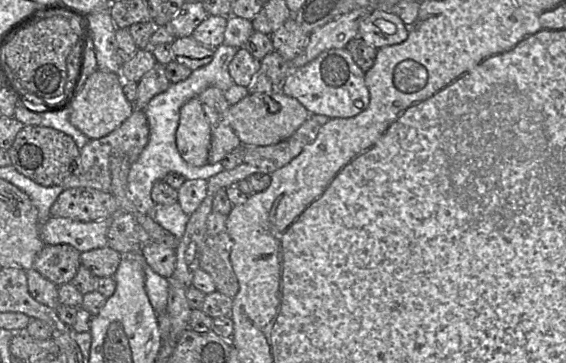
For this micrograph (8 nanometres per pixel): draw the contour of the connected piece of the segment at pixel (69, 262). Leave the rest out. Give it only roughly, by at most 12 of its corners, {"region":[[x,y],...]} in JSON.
{"region":[[45,245],[33,269],[57,286],[81,266],[70,245]]}

